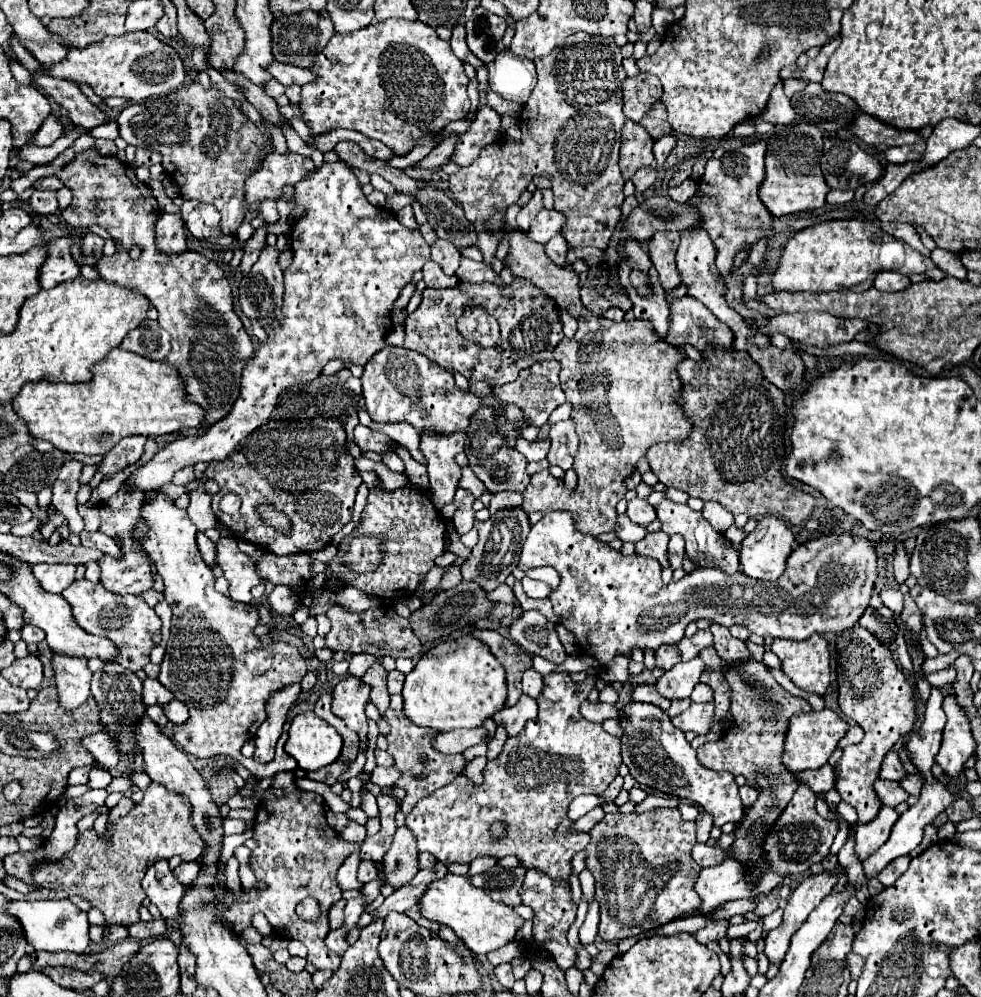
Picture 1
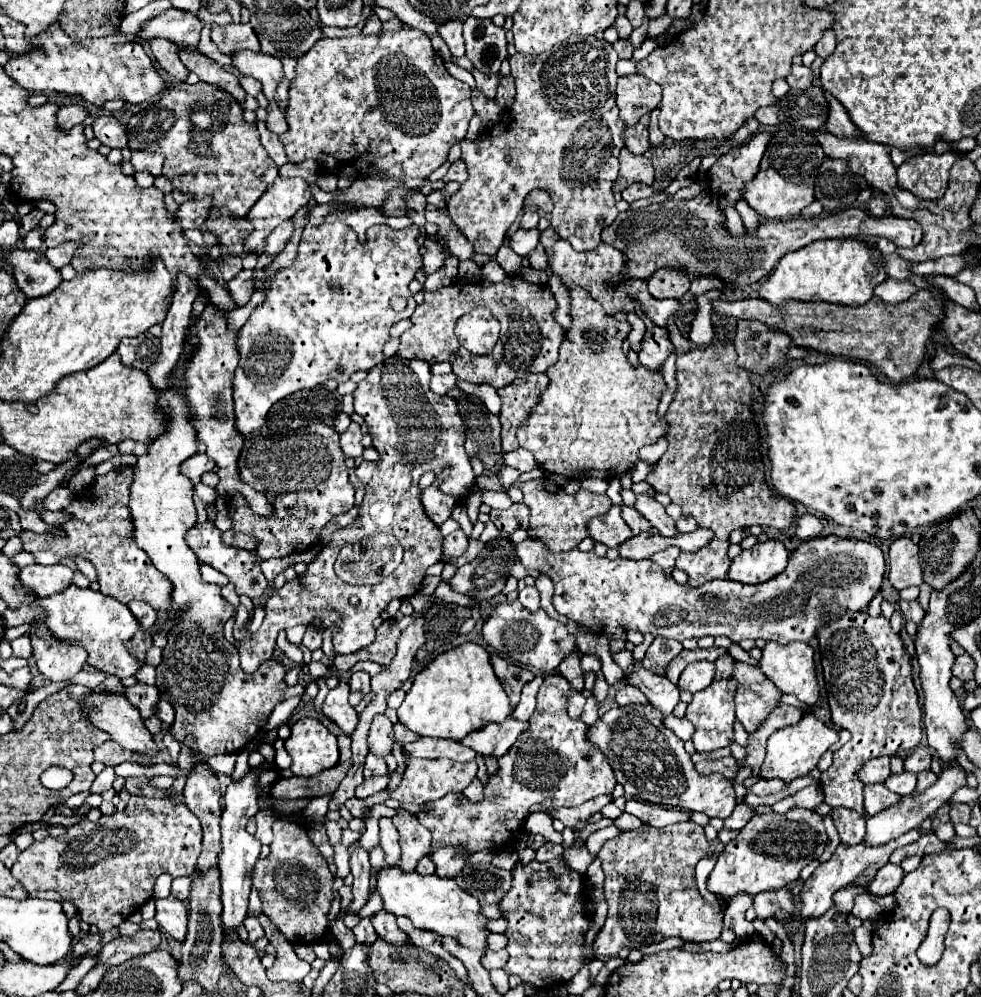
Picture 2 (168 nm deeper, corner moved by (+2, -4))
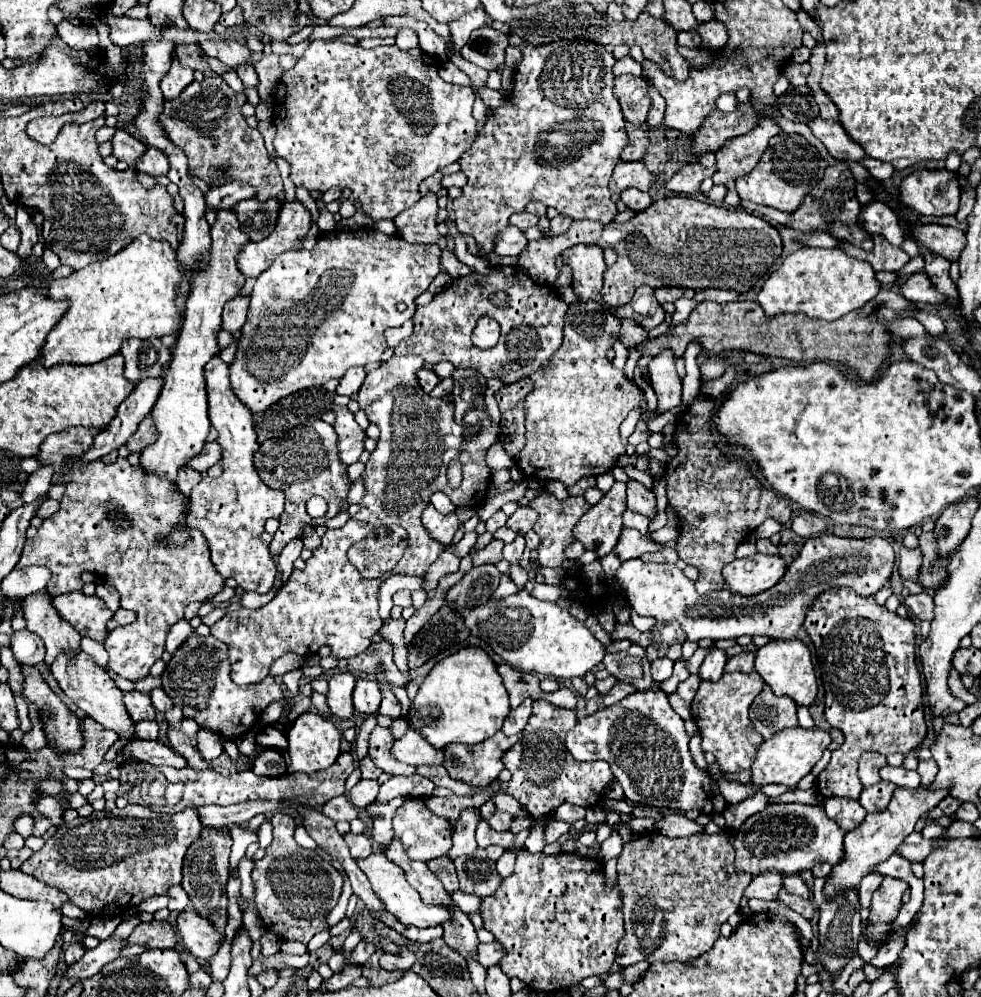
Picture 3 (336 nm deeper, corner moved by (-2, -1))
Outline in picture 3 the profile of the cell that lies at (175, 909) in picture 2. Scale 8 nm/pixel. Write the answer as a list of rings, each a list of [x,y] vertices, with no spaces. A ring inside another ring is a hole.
[[[189,910],[179,914],[175,928],[177,928],[185,948],[193,956],[205,960],[205,964],[217,954],[221,944],[227,940],[225,934],[215,932],[215,926],[209,920],[205,920],[197,912],[189,912]]]

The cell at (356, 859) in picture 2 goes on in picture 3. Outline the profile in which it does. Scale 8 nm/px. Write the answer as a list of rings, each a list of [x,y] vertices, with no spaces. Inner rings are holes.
[[[347,832],[343,838],[345,838],[345,842],[347,842],[353,858],[365,858],[365,856],[369,856],[369,854],[373,852],[373,842],[371,842],[371,838],[365,836],[365,834]]]

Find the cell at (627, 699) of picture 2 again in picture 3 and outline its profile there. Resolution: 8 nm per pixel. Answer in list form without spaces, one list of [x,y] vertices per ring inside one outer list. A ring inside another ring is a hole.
[[[617,680],[617,682],[613,684],[613,688],[611,688],[607,694],[603,694],[603,704],[605,704],[605,706],[613,706],[613,704],[617,704],[619,700],[623,700],[625,696],[633,694],[633,692],[635,692],[635,688],[633,688],[631,684],[627,684],[627,682],[623,682],[623,680]]]

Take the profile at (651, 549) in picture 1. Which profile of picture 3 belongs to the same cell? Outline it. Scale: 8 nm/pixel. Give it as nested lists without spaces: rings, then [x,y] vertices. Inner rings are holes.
[[[623,528],[621,536],[619,536],[619,544],[615,544],[613,552],[615,552],[615,556],[619,556],[621,562],[625,562],[631,558],[639,558],[645,552],[657,552],[661,548],[663,548],[661,544],[649,540],[645,534],[635,532],[631,528]]]

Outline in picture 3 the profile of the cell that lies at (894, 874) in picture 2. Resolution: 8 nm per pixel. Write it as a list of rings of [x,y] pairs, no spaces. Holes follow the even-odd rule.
[[[887,876],[883,880],[881,888],[873,894],[871,914],[869,914],[869,920],[865,924],[863,934],[867,936],[867,940],[875,948],[881,948],[881,946],[887,944],[889,932],[891,932],[891,924],[899,914],[899,908],[903,904],[901,898],[903,898],[903,892],[907,888],[909,888],[907,882]]]

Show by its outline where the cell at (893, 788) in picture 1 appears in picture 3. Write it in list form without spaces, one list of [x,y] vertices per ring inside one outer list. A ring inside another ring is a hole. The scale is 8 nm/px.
[[[877,782],[869,788],[865,788],[859,796],[859,804],[867,810],[867,812],[881,812],[887,808],[887,804],[891,802],[891,796],[893,796],[893,790],[897,786],[891,784],[891,782]]]

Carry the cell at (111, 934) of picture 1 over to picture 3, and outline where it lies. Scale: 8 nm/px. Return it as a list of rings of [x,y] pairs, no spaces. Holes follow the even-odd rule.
[[[75,942],[75,944],[69,944],[69,946],[67,946],[63,960],[65,960],[67,966],[71,966],[71,964],[75,964],[83,954],[85,954],[85,946],[79,944],[79,942]]]

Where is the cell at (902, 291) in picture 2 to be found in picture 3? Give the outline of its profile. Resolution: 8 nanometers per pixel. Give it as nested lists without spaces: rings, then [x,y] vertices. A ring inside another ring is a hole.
[[[919,272],[919,274],[913,274],[907,278],[907,282],[899,288],[901,294],[909,300],[909,302],[927,302],[927,304],[945,304],[947,302],[947,296],[943,296],[941,292],[935,290],[935,286],[931,284],[929,276]]]

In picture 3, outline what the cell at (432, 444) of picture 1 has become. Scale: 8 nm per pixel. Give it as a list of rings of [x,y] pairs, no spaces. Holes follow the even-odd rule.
[[[427,506],[423,512],[423,526],[427,528],[429,536],[435,542],[447,546],[447,544],[451,544],[453,534],[457,532],[457,516],[455,514],[443,516],[433,506]]]

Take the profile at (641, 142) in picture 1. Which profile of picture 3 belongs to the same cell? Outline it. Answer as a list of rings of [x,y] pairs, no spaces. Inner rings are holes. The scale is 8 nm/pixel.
[[[619,162],[613,170],[609,190],[615,194],[627,190],[627,188],[637,188],[637,190],[649,190],[651,186],[651,172],[645,168],[643,162]]]

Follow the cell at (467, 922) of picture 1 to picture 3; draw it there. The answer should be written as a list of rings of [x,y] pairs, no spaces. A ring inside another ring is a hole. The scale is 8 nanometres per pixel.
[[[373,852],[371,856],[363,858],[363,860],[355,860],[357,866],[365,872],[365,876],[371,882],[371,888],[375,892],[375,896],[383,902],[385,910],[389,914],[393,914],[401,924],[405,926],[417,926],[417,928],[427,928],[427,926],[437,926],[443,924],[445,920],[451,918],[447,908],[439,908],[439,906],[427,906],[423,904],[419,892],[415,888],[409,886],[409,882],[405,880],[401,868],[397,868],[397,864],[393,864],[391,860],[387,860],[387,856],[383,852]]]

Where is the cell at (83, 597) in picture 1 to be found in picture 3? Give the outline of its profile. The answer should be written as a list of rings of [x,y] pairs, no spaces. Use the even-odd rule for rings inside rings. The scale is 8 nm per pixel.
[[[71,592],[65,596],[55,596],[53,606],[65,620],[71,622],[71,626],[81,636],[89,636],[97,642],[103,642],[109,634],[105,622],[113,616],[113,612],[105,606],[101,598],[85,596],[83,592]]]

